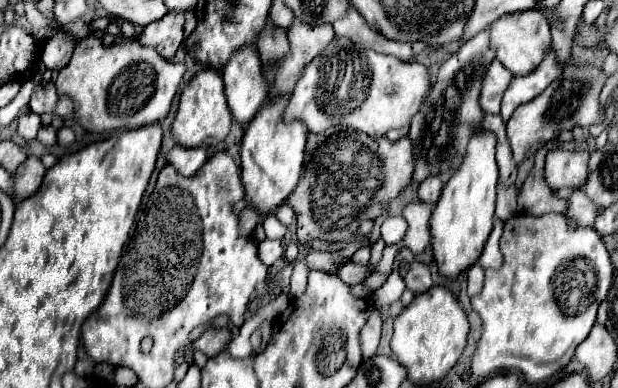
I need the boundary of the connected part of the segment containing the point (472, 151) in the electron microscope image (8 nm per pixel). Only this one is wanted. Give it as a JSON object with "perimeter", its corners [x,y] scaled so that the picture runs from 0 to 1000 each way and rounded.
{"perimeter":[[[794,338],[769,343],[759,358],[752,405],[720,472],[714,508],[697,554],[701,657],[707,693],[720,714],[739,714],[749,693],[765,683],[798,590],[801,497],[804,497],[804,420],[801,420],[801,348]]]}

